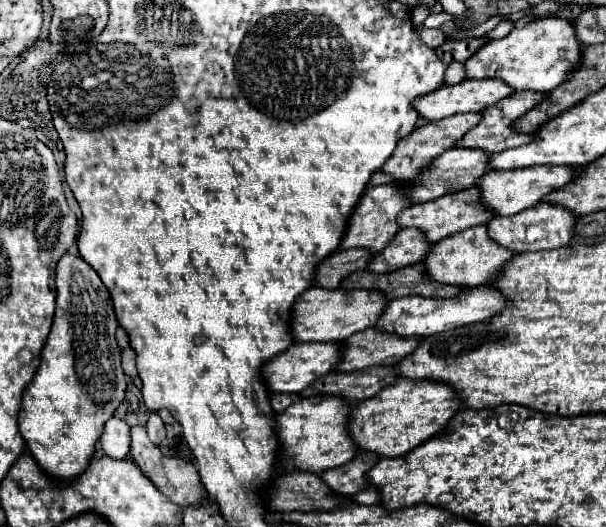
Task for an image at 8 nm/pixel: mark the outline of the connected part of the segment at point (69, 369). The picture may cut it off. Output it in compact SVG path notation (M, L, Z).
M64 255L56 265L56 315L52 331L42 349L42 363L36 377L26 387L22 397L22 409L18 415L18 427L22 437L44 473L56 481L72 481L88 469L96 443L104 433L104 423L114 417L114 411L124 401L126 375L122 371L122 349L116 343L118 319L114 315L114 305L110 291L100 281L100 275L82 259Z

